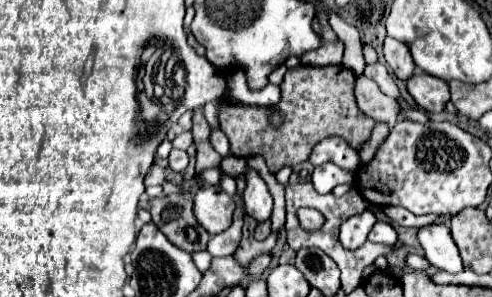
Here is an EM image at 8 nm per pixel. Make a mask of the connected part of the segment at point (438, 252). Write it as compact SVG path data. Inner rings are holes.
M431 224L425 228L419 228L417 238L425 250L425 258L439 270L447 270L451 274L457 274L463 270L461 256L457 252L457 246L451 238L451 232L445 224Z

